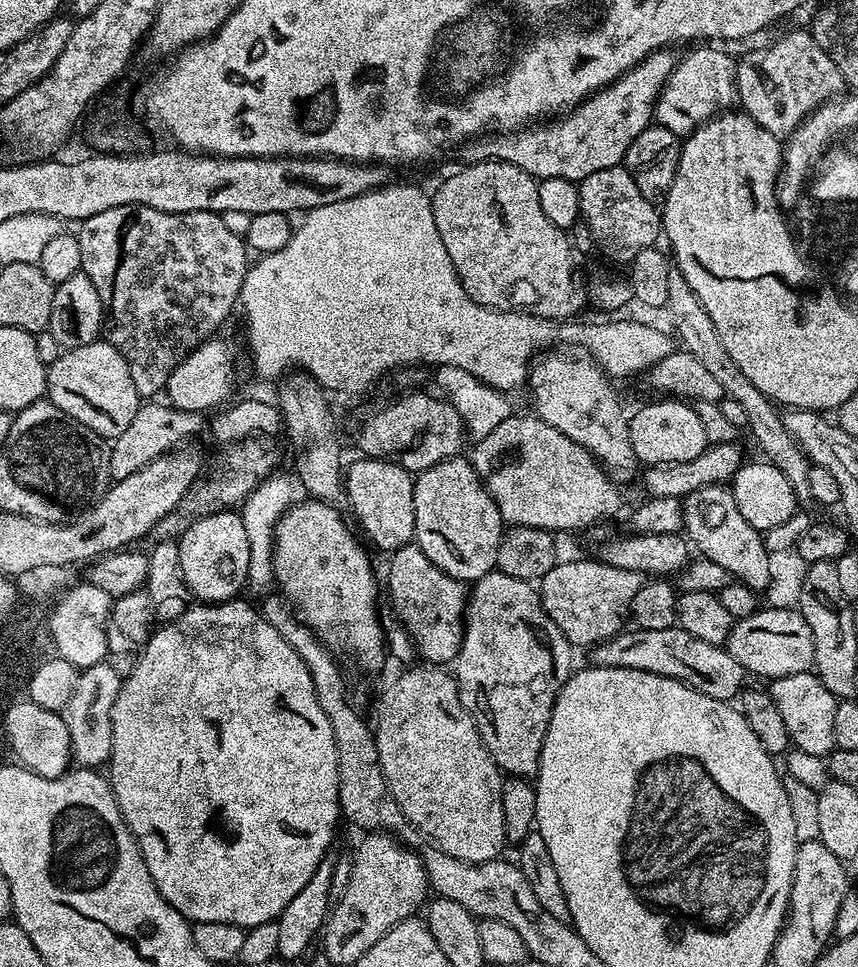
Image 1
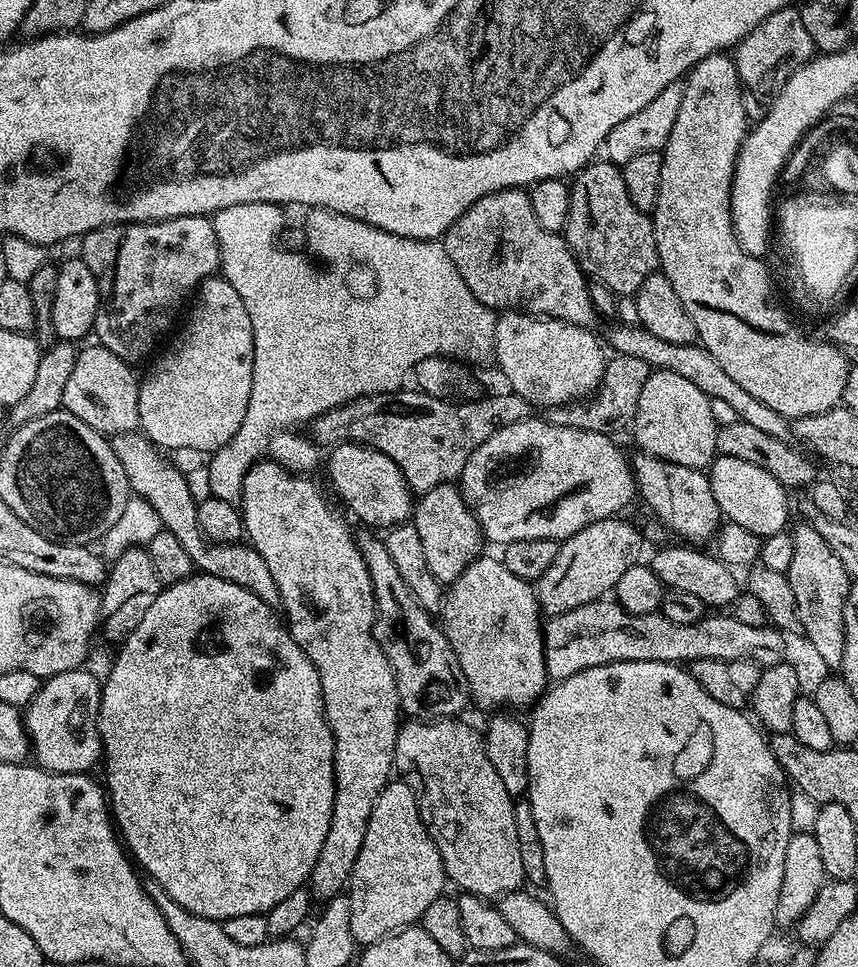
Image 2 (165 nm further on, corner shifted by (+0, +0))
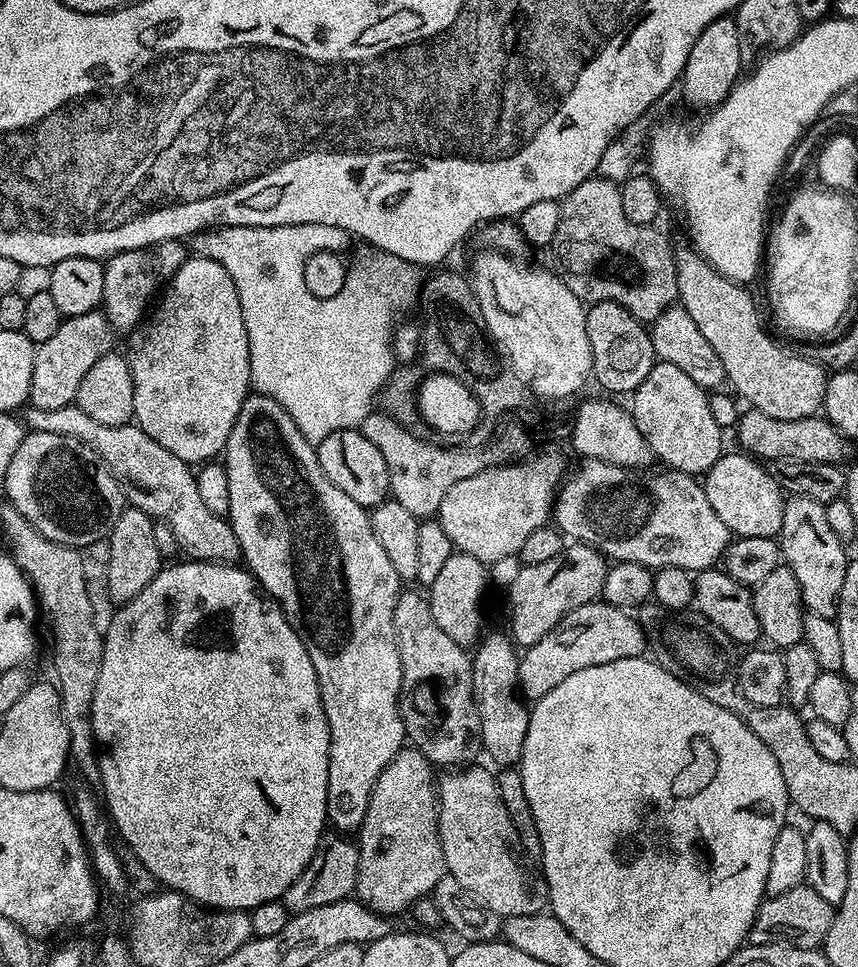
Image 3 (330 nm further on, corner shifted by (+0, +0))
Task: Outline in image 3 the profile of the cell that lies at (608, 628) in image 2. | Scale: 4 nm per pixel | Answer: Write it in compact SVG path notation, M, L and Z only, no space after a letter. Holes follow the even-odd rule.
M597 598L578 610L570 610L534 646L523 649L518 666L518 688L529 701L542 699L558 682L586 666L602 666L622 658L644 656L646 637L631 611L615 608Z

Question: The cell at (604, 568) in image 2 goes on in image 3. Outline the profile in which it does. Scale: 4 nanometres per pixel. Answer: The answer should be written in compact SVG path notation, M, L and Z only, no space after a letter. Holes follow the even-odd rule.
M579 542L569 543L546 562L523 565L508 588L511 639L521 649L534 646L534 642L541 640L567 612L578 610L578 606L586 606L600 596L609 567L603 552Z

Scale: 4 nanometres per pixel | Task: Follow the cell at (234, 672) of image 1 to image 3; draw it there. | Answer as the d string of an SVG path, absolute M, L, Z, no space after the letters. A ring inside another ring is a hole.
M232 562L184 563L188 564L172 564L169 568L168 565L161 567L158 575L150 582L150 586L146 586L146 590L142 590L142 594L138 594L130 602L119 605L115 609L116 613L113 614L112 621L108 624L108 629L106 627L103 629L104 649L102 650L102 670L98 670L98 686L94 686L94 702L92 703L92 732L96 736L98 755L100 757L100 779L98 784L99 787L104 787L102 800L106 805L107 815L110 817L115 831L117 828L120 831L121 838L128 843L125 844L127 851L133 852L142 862L142 866L146 866L146 870L150 870L150 874L154 874L154 878L165 889L180 892L183 896L188 896L190 899L196 901L197 904L217 910L225 908L251 910L262 906L262 902L280 900L283 897L284 891L292 885L294 878L298 878L298 874L302 874L302 870L306 870L310 858L314 858L320 837L325 835L326 825L328 824L326 786L328 785L328 767L330 766L330 730L328 729L328 719L324 713L324 707L320 705L320 687L318 686L318 678L314 674L314 662L310 662L310 654L306 654L306 646L302 646L302 638L298 638L298 634L294 634L290 622L284 617L284 611L260 587L259 582L256 581L255 576L248 571L247 567L237 566Z

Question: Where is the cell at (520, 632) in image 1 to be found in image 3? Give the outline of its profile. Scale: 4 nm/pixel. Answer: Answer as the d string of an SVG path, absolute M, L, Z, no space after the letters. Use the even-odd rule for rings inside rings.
M453 551L450 558L442 565L438 578L427 589L428 605L434 614L434 622L454 638L454 642L472 646L482 635L480 628L480 603L484 600L484 591L488 588L488 572L486 564L478 558L462 551Z

